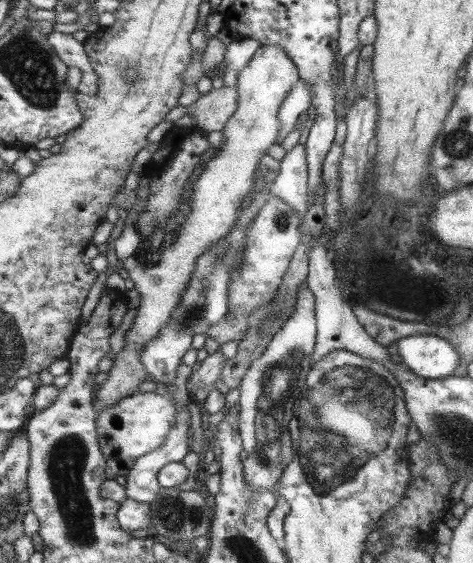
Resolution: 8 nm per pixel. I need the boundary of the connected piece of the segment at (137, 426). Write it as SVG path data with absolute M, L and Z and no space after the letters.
M153 391L135 392L116 402L114 406L101 408L97 414L98 440L105 457L106 478L114 480L115 476L126 476L138 456L146 455L161 446L167 433L176 422L173 404Z

